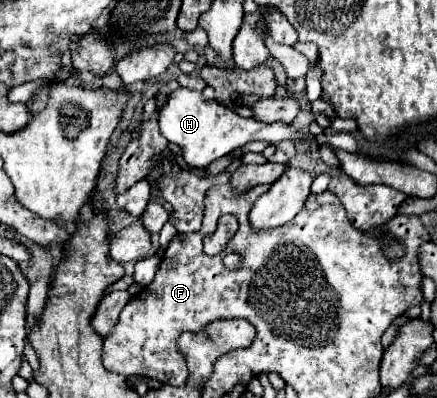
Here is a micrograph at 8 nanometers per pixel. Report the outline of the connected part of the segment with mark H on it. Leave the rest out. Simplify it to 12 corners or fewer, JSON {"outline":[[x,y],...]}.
{"outline":[[177,88],[159,108],[161,134],[205,168],[251,140],[299,138],[291,126],[243,118]]}

